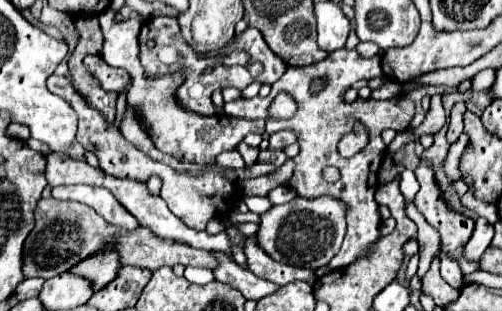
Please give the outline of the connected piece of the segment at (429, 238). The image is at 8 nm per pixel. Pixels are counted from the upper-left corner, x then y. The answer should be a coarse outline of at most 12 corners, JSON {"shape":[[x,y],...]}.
{"shape":[[406,203],[408,217],[418,225],[422,247],[418,279],[428,273],[440,237],[414,205]]}

